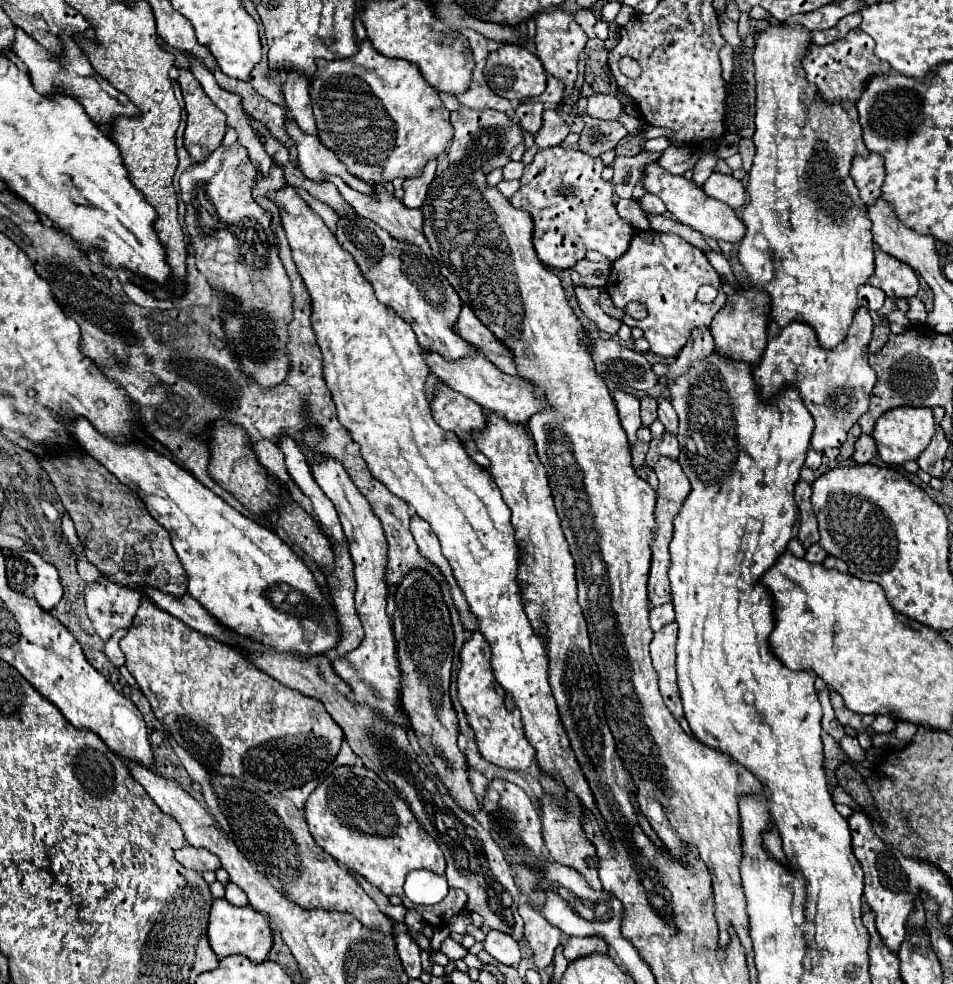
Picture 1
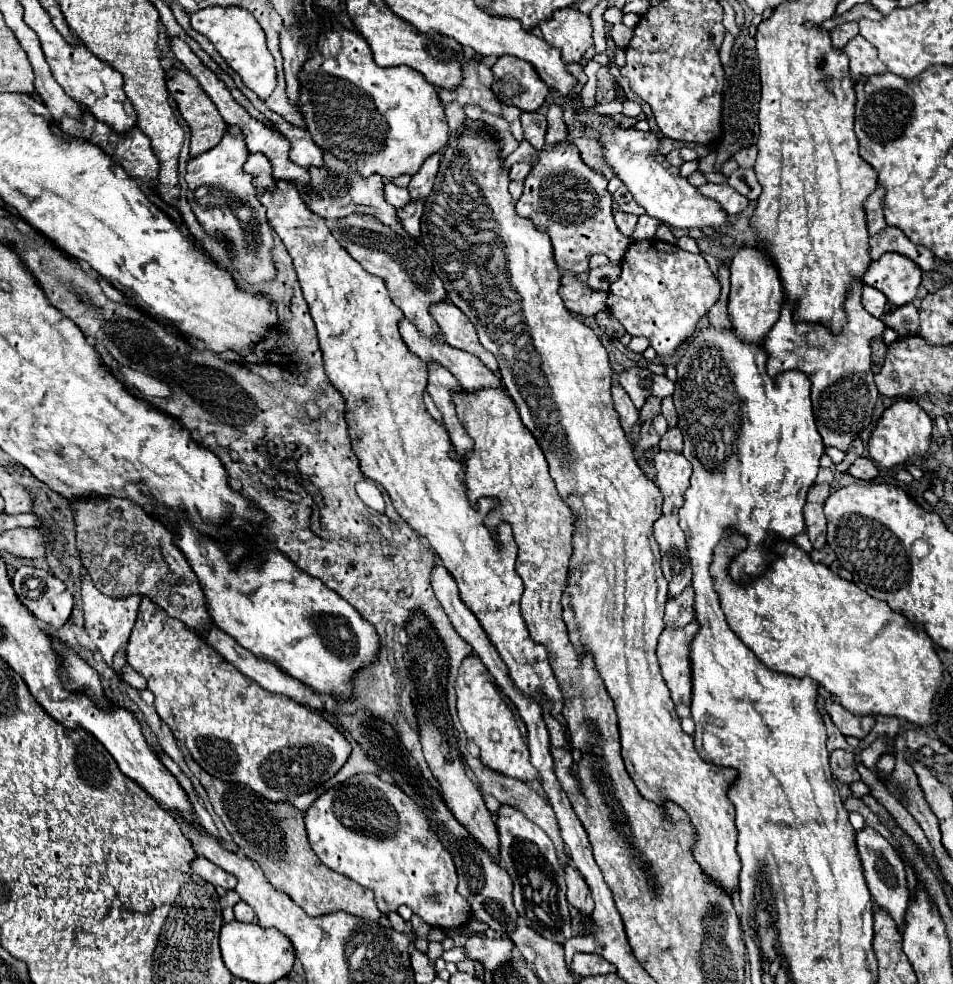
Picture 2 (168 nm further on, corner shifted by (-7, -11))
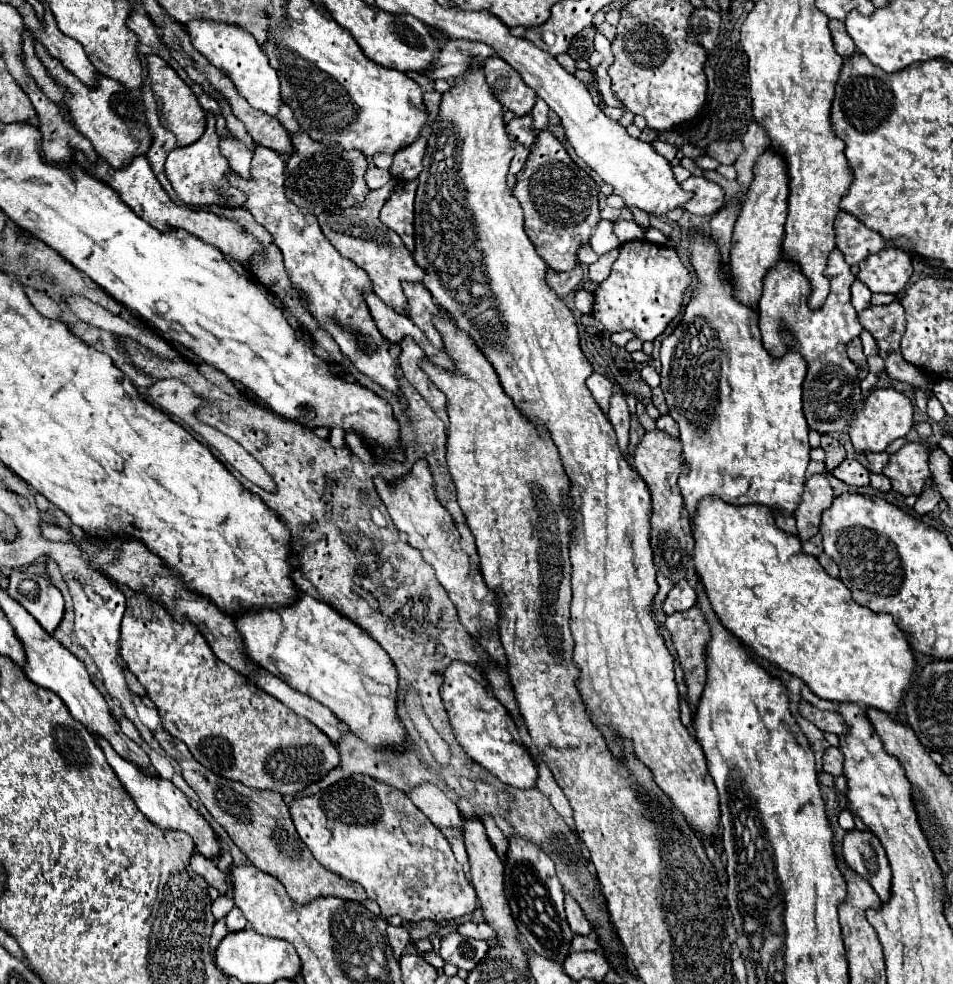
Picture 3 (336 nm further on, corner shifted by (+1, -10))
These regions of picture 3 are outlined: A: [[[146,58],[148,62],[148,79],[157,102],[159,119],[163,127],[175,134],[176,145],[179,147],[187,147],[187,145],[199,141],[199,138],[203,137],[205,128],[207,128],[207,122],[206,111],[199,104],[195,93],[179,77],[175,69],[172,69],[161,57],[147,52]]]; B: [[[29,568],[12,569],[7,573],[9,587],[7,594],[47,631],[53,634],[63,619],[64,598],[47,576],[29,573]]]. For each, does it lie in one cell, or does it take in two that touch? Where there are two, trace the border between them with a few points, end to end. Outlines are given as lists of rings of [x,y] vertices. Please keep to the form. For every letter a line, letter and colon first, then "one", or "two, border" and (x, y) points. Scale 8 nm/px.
A: one
B: one

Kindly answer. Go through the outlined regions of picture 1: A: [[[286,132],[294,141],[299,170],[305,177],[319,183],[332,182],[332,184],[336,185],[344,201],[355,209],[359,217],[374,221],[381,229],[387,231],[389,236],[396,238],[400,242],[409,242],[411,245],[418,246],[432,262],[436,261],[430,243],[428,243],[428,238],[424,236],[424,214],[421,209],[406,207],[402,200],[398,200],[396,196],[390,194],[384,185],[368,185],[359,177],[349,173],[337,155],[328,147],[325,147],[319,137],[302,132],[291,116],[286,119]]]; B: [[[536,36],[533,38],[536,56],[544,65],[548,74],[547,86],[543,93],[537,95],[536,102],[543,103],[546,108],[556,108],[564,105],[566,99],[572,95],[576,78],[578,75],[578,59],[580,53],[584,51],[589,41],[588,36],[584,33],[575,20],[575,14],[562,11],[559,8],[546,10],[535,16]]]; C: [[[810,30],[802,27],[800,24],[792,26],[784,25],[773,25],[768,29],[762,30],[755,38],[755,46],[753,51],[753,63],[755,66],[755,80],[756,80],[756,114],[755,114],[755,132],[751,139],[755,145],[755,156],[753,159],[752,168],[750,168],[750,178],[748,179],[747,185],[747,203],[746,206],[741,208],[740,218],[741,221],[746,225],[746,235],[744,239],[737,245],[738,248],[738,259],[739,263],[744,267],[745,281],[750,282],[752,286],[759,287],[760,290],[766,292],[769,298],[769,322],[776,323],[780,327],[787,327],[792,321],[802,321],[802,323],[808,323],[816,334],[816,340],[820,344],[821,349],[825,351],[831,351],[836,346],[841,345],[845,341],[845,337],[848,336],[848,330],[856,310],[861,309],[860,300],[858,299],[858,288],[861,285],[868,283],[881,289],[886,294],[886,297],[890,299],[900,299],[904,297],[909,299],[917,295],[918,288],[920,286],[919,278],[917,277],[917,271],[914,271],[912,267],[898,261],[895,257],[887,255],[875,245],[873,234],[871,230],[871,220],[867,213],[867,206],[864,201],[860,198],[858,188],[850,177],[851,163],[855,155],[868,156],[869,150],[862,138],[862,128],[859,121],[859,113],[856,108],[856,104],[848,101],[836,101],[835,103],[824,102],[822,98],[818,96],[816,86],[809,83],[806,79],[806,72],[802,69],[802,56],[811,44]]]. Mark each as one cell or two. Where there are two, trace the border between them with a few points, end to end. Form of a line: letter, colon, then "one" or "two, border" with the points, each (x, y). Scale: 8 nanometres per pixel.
A: two, border (327, 181), (329, 175), (337, 175), (350, 187), (368, 197), (375, 196), (373, 186)
B: two, border (548, 75), (555, 76), (564, 85), (558, 105)
C: two, border (875, 245), (872, 248), (874, 269), (867, 279), (868, 282)

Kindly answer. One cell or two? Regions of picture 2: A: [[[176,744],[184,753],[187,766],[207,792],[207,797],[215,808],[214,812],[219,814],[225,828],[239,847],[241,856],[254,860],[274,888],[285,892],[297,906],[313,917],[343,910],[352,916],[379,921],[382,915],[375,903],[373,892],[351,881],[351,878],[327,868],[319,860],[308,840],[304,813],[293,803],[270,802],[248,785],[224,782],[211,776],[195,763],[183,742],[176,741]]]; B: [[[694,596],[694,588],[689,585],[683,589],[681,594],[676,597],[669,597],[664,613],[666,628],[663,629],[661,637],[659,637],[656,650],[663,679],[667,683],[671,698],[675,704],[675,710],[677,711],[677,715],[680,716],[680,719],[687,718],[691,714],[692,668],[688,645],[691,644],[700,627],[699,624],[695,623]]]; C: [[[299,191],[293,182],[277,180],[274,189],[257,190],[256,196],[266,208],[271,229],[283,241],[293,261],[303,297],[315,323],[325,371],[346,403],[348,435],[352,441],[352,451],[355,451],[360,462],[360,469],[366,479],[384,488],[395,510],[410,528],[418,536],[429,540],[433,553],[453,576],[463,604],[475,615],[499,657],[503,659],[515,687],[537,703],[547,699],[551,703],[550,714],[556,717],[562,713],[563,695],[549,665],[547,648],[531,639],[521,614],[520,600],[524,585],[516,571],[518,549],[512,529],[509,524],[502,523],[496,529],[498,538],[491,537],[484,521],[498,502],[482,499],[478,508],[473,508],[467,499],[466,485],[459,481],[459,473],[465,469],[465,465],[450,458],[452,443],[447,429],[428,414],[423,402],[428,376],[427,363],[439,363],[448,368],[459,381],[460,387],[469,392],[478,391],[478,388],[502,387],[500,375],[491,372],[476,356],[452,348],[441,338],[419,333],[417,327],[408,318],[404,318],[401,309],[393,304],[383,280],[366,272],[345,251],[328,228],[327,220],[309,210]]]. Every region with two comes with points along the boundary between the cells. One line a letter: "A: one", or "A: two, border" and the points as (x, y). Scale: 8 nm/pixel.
A: one
B: two, border (694, 620), (692, 619), (681, 626), (666, 627)
C: two, border (403, 317), (397, 324), (400, 337), (426, 363)

